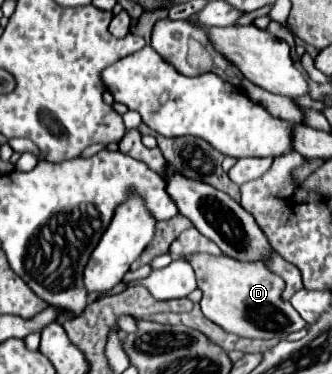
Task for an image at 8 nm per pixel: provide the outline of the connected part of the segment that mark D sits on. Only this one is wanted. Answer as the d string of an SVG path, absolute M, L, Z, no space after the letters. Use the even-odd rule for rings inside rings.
M197 254L189 258L189 264L197 274L197 286L203 290L203 316L223 330L243 338L285 338L307 326L299 312L283 300L283 278L271 272L263 262L239 262L223 254Z

